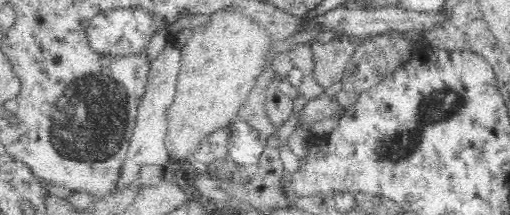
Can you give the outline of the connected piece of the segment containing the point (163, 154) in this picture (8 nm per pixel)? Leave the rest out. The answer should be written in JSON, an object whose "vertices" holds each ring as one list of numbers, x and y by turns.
{"vertices":[[172,42,156,56,149,64,149,76,146,76,145,91,141,94,136,108,133,136,130,136,128,155,121,172,121,184,117,190,131,181,141,178,143,167,152,164,165,164,169,160,169,152,165,144,165,135,168,128,167,110,173,104,176,96,176,80,180,71,180,49]]}

